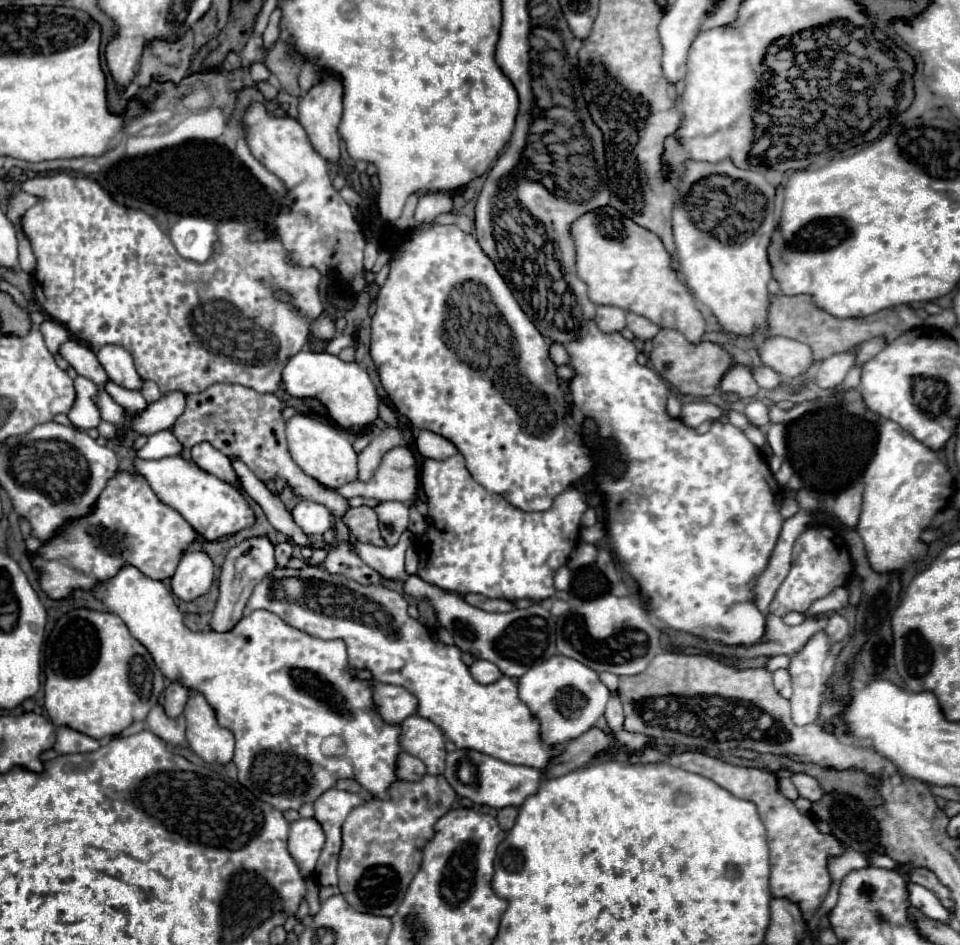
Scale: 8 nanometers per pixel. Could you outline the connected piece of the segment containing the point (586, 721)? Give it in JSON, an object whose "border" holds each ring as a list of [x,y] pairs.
{"border":[[[552,656],[550,660],[532,666],[518,682],[520,700],[536,714],[542,724],[542,740],[546,744],[562,744],[582,736],[604,714],[610,690],[600,682],[598,672],[582,662],[566,656]]]}

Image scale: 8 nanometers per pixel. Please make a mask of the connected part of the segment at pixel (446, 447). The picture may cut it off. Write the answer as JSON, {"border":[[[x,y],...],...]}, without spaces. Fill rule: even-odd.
{"border":[[[420,430],[418,438],[416,438],[416,448],[424,458],[432,458],[432,460],[446,460],[458,452],[450,440],[442,438],[430,430]]]}

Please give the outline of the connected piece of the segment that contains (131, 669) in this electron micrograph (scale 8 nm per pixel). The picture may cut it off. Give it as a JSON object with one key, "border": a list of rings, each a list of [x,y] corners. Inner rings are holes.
{"border":[[[88,608],[72,610],[62,616],[52,628],[46,642],[46,704],[50,720],[54,726],[66,726],[78,730],[90,738],[104,738],[110,734],[120,734],[130,724],[140,722],[150,712],[154,702],[160,702],[164,692],[164,676],[156,668],[150,652],[128,632],[128,626],[116,614],[96,612]]]}

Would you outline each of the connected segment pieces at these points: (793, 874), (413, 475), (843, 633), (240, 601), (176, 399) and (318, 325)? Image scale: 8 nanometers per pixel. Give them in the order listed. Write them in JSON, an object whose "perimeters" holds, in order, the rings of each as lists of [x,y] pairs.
{"perimeters":[[[[656,748],[632,752],[628,756],[628,762],[630,764],[668,762],[676,768],[710,778],[712,782],[716,782],[720,788],[728,790],[730,794],[758,804],[756,808],[766,826],[766,838],[768,838],[768,846],[770,846],[770,866],[772,866],[770,892],[772,892],[772,896],[794,902],[800,908],[804,920],[810,920],[818,912],[818,908],[822,906],[822,902],[828,896],[830,886],[832,886],[832,878],[828,872],[828,860],[832,856],[844,854],[846,846],[834,834],[820,832],[810,814],[798,812],[794,802],[778,792],[778,778],[774,774],[770,774],[762,768],[732,766],[728,762],[722,762],[720,758],[712,758],[712,756],[706,756],[700,752],[682,752],[682,754],[668,752],[668,754],[664,754]]],[[[396,446],[392,450],[388,450],[382,458],[382,464],[378,468],[378,472],[372,476],[372,480],[368,484],[356,480],[350,484],[344,484],[338,488],[338,494],[342,494],[344,498],[350,496],[362,496],[362,498],[374,498],[378,502],[384,500],[398,500],[406,506],[414,504],[414,498],[418,496],[418,488],[420,488],[420,462],[416,460],[416,456],[404,448],[404,446]]],[[[832,614],[832,616],[828,618],[828,626],[824,628],[824,632],[828,634],[828,638],[830,638],[832,642],[840,642],[840,640],[844,640],[844,638],[848,636],[850,626],[848,626],[848,622],[846,622],[844,616]]],[[[262,536],[262,538],[248,538],[248,540],[240,542],[238,546],[234,546],[228,552],[228,556],[224,560],[224,566],[222,566],[222,574],[220,574],[220,598],[216,602],[214,616],[210,620],[212,630],[218,630],[218,632],[230,630],[242,618],[242,612],[246,608],[246,602],[248,602],[254,586],[264,576],[268,576],[274,568],[276,568],[276,562],[274,562],[274,544],[266,536]]],[[[176,390],[170,394],[164,394],[158,402],[148,404],[148,408],[132,418],[132,428],[144,436],[156,434],[160,430],[168,430],[174,426],[176,418],[186,410],[186,394]]],[[[322,314],[322,316],[312,324],[312,336],[314,336],[314,338],[332,340],[334,334],[336,334],[336,328],[334,328],[332,320],[330,320],[326,314]]]]}

